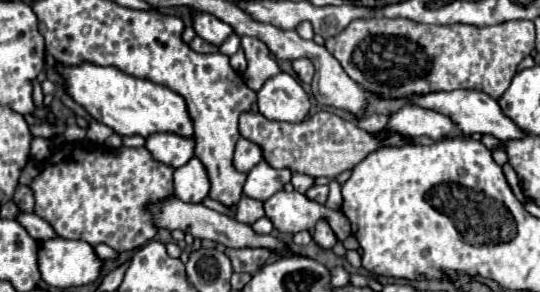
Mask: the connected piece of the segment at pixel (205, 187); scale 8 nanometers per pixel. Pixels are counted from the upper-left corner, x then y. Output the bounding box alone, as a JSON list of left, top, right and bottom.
[174,156,210,202]

